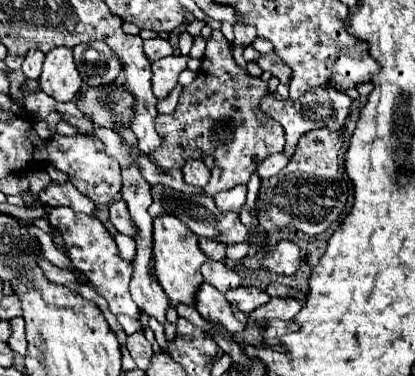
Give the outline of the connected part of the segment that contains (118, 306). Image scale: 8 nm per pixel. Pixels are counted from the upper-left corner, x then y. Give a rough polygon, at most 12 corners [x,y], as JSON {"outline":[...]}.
{"outline":[[52,208],[72,264],[112,314],[140,318],[132,264],[98,218]]}

